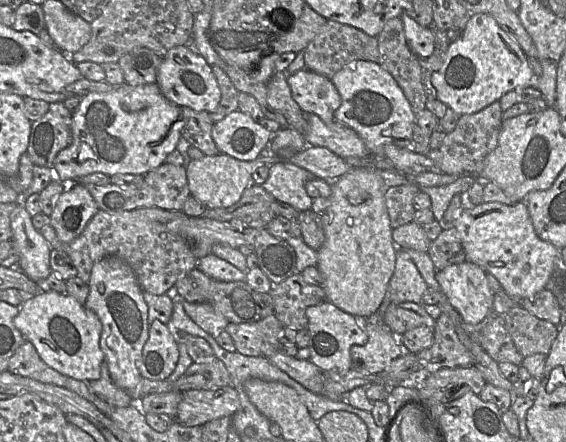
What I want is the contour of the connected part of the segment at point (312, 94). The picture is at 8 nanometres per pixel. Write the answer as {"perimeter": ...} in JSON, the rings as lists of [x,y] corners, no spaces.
{"perimeter":[[[302,69],[288,76],[287,81],[292,98],[305,115],[315,114],[325,123],[335,121],[334,113],[342,101],[331,79]]]}

